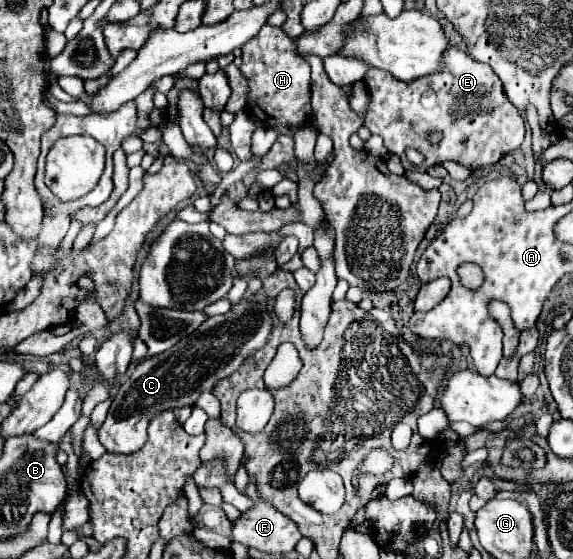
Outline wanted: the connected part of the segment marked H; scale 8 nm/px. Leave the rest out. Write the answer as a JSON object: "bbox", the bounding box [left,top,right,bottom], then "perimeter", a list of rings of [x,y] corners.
{"bbox":[240,25,310,127],"perimeter":[[[264,25],[258,37],[252,37],[242,47],[244,65],[240,71],[248,77],[252,89],[252,101],[258,105],[260,117],[266,119],[269,127],[278,125],[302,125],[304,119],[310,121],[310,67],[308,63],[294,53],[294,39],[288,37],[282,27]]]}

